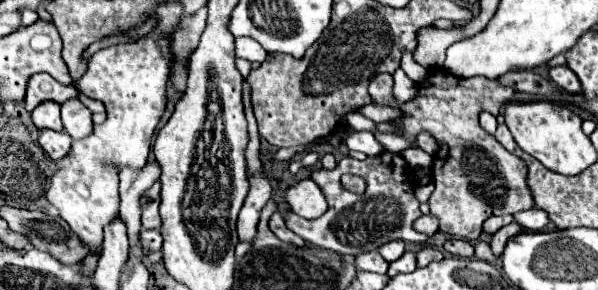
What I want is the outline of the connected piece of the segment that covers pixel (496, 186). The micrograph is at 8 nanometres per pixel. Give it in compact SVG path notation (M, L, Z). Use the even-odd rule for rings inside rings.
M430 70L428 76L418 82L416 98L408 102L398 102L394 98L394 78L392 74L378 74L370 82L372 104L392 106L404 116L392 120L398 126L398 134L408 142L416 142L420 132L428 132L438 142L438 152L434 156L434 192L428 200L430 216L438 218L440 232L452 238L476 240L482 232L482 224L490 216L518 214L534 208L534 196L528 188L528 168L524 160L510 154L478 126L480 112L500 112L506 98L514 96L512 88L504 88L494 80L474 76L458 78L454 74L444 74L446 70Z

